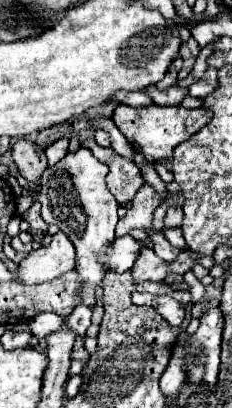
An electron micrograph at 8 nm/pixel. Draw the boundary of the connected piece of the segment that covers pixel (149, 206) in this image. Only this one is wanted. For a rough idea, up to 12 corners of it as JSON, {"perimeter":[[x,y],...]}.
{"perimeter":[[144,184],[132,200],[132,208],[116,226],[116,236],[130,230],[146,230],[152,212],[170,198],[162,198]]}

